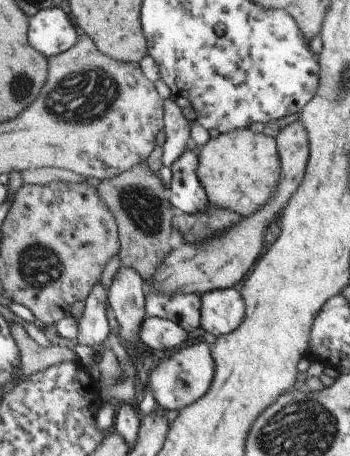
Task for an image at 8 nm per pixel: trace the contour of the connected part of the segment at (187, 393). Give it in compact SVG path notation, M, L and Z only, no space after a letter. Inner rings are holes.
M200 342L185 349L179 349L176 354L162 361L156 369L151 371L148 387L152 389L157 405L174 415L183 407L198 401L210 389L214 370L215 363L210 345Z

